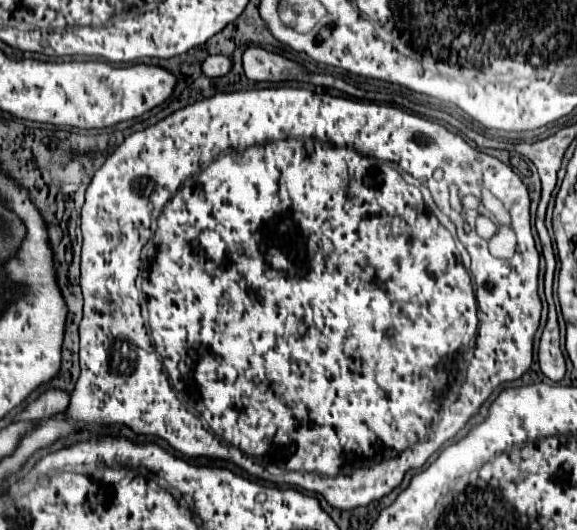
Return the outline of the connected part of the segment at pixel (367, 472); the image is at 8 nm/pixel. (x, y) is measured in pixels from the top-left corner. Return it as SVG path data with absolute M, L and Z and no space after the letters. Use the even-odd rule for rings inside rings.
M277 87L277 88L252 88L248 90L234 91L234 93L216 93L214 97L210 99L204 99L204 101L198 101L194 105L188 105L172 115L168 115L166 119L158 121L156 125L148 127L148 129L142 129L142 131L136 131L132 133L108 159L106 163L96 171L96 175L92 177L92 183L88 185L88 191L86 191L86 203L82 207L80 228L82 235L84 235L84 245L81 249L81 261L80 261L80 287L82 295L84 295L84 319L79 324L79 364L82 373L80 373L78 383L74 387L74 393L72 393L72 399L70 399L70 405L68 405L68 411L64 413L64 419L72 419L72 421L86 421L86 423L126 423L134 433L140 433L140 435L154 435L154 437L162 437L166 439L176 451L188 455L188 457L210 457L210 459L226 459L226 461L232 461L236 465L240 465L242 469L246 469L248 473L256 475L256 477L262 477L266 481L272 481L272 483L288 483L288 485L298 485L298 487L304 487L306 491L312 491L312 493L320 493L326 497L326 501L336 507L336 509L354 509L354 507L360 507L360 505L368 505L372 501L378 501L382 499L384 495L388 495L394 487L398 487L404 479L404 475L410 471L410 469L420 469L430 455L434 455L446 441L450 441L452 437L456 437L456 433L478 413L478 409L482 407L482 403L492 395L492 391L496 387L500 387L502 383L508 383L508 381L516 381L518 377L522 377L528 369L530 369L530 363L532 363L532 339L534 339L534 333L538 329L538 323L540 323L540 311L542 311L542 305L540 305L540 297L538 297L538 251L534 247L534 237L532 237L532 229L530 229L530 197L528 197L528 189L526 185L522 183L522 179L508 167L504 165L502 161L498 161L496 157L490 157L488 153L484 151L478 151L472 145L464 143L464 139L452 131L448 131L446 127L438 125L438 123L432 123L428 119L422 119L418 115L410 115L406 111L398 106L387 103L376 103L364 100L351 100L347 97L336 97L328 93L312 93L312 90L308 88L297 87ZM386 161L392 161L396 163L404 173L410 173L414 179L418 181L424 181L424 185L432 191L432 195L436 197L436 201L440 203L440 207L444 211L450 211L450 219L454 221L454 215L452 215L452 209L448 205L448 183L452 181L459 181L460 195L464 193L470 193L470 187L472 183L480 183L482 187L486 187L492 195L496 195L504 207L510 211L510 217L512 217L512 229L516 231L516 237L518 237L518 247L516 247L516 255L512 259L496 259L490 255L488 251L488 241L480 239L476 233L458 233L458 239L466 245L470 257L472 257L472 275L474 275L474 283L476 283L476 297L474 297L474 289L472 289L472 283L470 283L470 275L466 273L464 265L460 261L456 261L456 255L454 255L454 241L452 241L452 235L444 229L444 225L440 225L440 221L436 217L430 217L430 213L426 211L416 211L416 205L400 205L400 173L390 167L392 163L386 163ZM436 171L442 171L444 177L442 181L434 181L434 173ZM368 249L368 261L370 265L366 265L366 259L362 259L362 253L360 251L366 251ZM140 289L142 293L146 293L146 305L148 305L148 319L142 315L140 311L140 297L138 297L138 291Z

